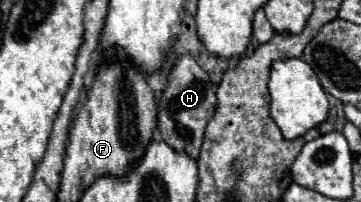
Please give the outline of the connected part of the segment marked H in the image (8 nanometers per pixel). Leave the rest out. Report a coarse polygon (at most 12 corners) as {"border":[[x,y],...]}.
{"border":[[180,55],[158,99],[158,131],[198,157],[218,105],[208,73]]}

